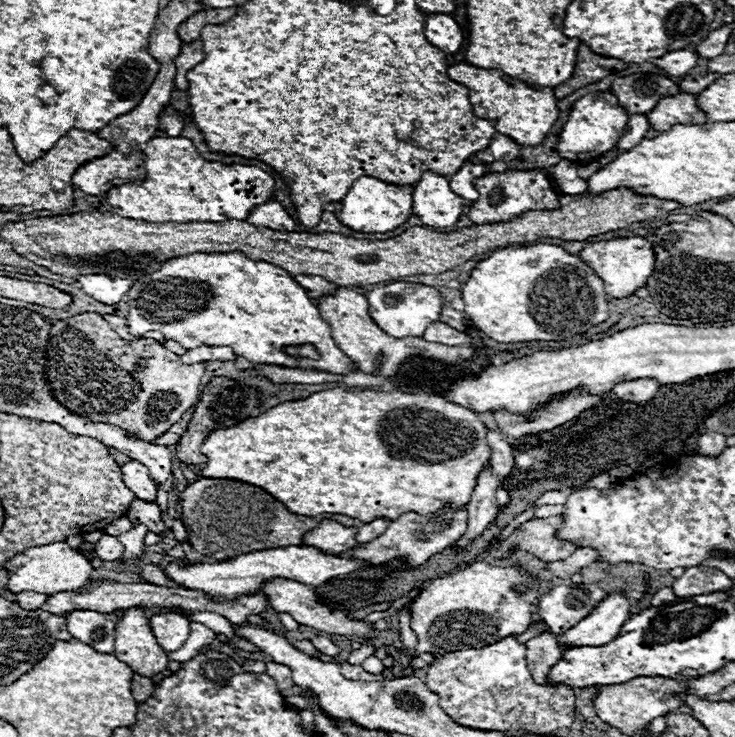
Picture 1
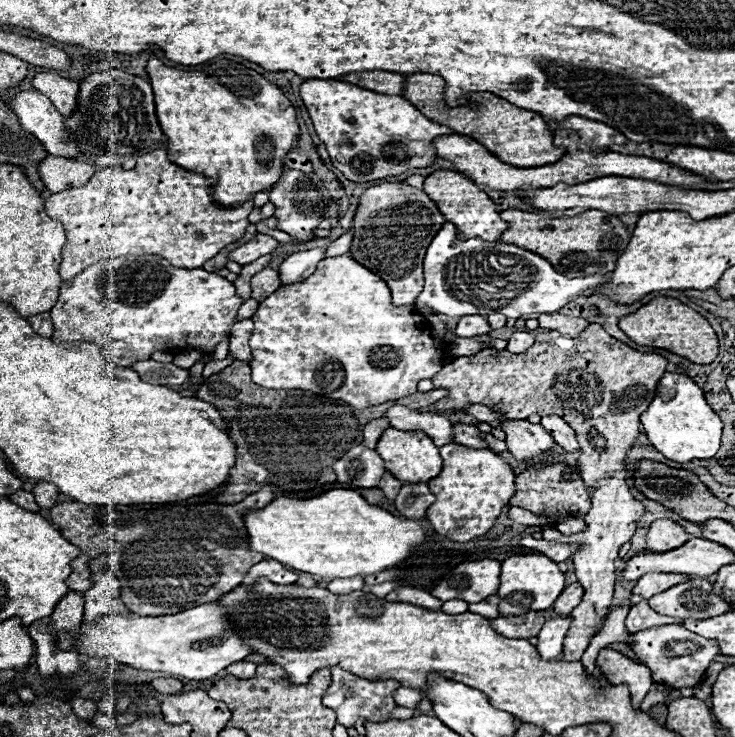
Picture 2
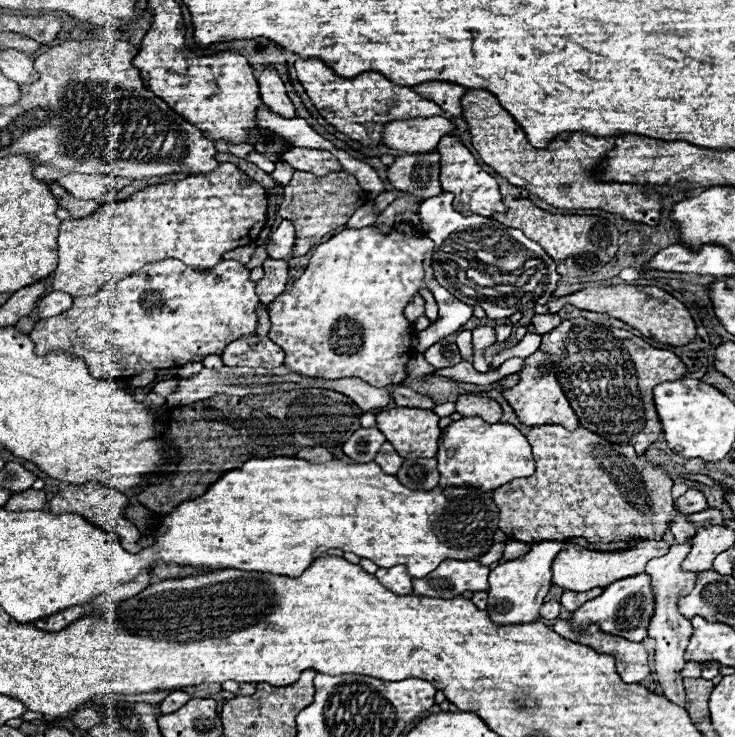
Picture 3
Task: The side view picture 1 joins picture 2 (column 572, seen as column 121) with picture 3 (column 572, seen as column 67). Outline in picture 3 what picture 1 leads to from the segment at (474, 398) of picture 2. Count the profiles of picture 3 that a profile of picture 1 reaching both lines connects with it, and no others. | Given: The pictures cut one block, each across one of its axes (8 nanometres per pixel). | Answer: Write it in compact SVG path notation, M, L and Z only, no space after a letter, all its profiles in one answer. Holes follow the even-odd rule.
M584 318L564 320L552 332L544 334L542 350L558 358L556 362L560 362L560 368L554 366L554 370L560 372L560 386L562 386L564 394L568 394L568 400L570 400L572 408L576 410L584 428L608 438L610 442L632 444L632 446L636 446L638 454L644 454L646 448L660 436L662 422L660 422L656 406L654 406L652 390L656 384L662 384L666 380L678 380L686 374L686 366L674 352L652 348L650 344L646 344L642 338L630 334L628 330L600 326L600 324L594 324Z

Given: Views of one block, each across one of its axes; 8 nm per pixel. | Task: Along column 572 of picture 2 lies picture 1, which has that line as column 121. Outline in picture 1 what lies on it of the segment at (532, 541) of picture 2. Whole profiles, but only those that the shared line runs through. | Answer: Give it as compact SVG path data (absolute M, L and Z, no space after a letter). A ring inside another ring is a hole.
M104 534L98 542L96 542L96 556L104 562L114 562L120 558L120 554L124 552L124 546L118 542L116 536L110 536L110 534Z

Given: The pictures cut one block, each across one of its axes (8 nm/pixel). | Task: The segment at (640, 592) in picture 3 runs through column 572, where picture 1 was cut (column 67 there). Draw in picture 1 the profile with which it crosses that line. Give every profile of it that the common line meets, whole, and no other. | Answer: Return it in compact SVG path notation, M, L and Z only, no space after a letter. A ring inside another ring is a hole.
M72 610L66 616L72 638L92 646L96 652L114 652L116 614L102 614L96 610Z

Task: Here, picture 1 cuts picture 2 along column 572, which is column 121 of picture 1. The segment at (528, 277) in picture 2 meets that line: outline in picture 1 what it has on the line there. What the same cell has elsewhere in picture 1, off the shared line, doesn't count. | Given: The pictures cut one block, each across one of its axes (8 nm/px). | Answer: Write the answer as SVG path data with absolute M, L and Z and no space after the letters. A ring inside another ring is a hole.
M106 274L80 276L78 282L80 282L80 288L88 296L92 296L98 302L104 302L104 304L116 304L116 302L120 302L126 296L126 292L130 290L130 286L132 286L132 280L110 278Z

